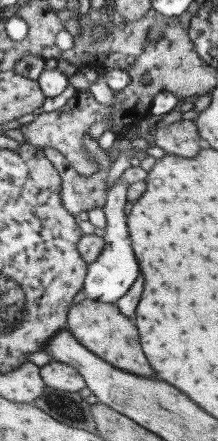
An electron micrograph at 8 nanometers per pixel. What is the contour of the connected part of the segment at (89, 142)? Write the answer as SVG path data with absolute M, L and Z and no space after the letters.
M87 134L84 136L84 147L90 152L90 155L98 162L98 171L90 175L79 174L71 165L70 162L54 148L48 146L44 149L45 156L53 163L53 166L58 170L61 177L61 203L65 210L73 216L78 216L80 212L88 212L93 208L103 208L107 204L108 191L105 187L109 170L114 162L109 159L110 151L103 151L99 147L97 140Z

